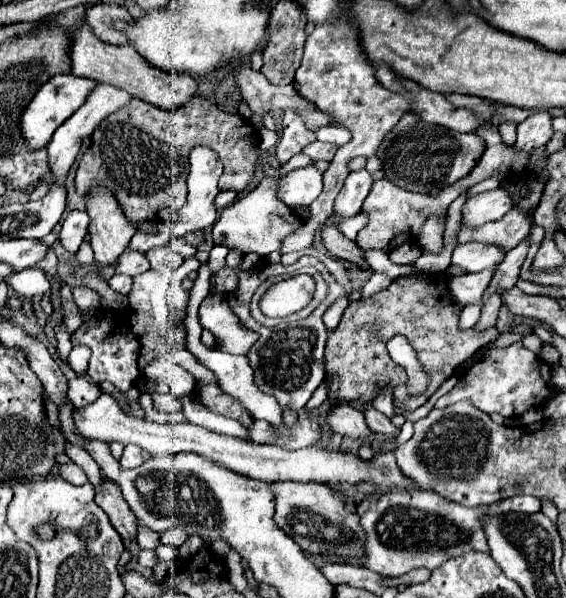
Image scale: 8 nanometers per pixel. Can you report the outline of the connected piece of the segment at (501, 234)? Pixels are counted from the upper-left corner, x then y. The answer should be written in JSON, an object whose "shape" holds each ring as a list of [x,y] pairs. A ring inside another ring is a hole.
{"shape":[[[515,205],[500,221],[488,222],[478,227],[462,223],[458,231],[458,243],[478,241],[478,243],[500,245],[504,251],[510,251],[530,233],[530,227],[532,217],[526,219],[523,210]]]}

